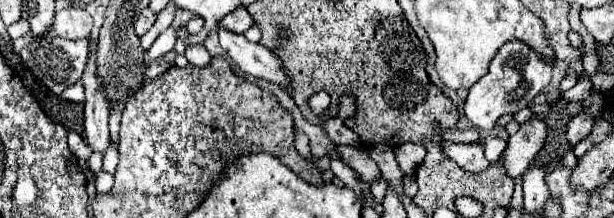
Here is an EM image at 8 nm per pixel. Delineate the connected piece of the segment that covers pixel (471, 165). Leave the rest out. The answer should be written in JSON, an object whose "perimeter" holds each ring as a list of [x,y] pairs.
{"perimeter":[[[445,141],[445,149],[451,157],[455,157],[455,161],[465,169],[465,171],[473,171],[473,173],[481,173],[489,167],[489,161],[485,159],[485,153],[483,153],[483,141],[477,141],[477,143],[467,143],[467,145],[461,145],[461,143],[451,143],[451,141]]]}

